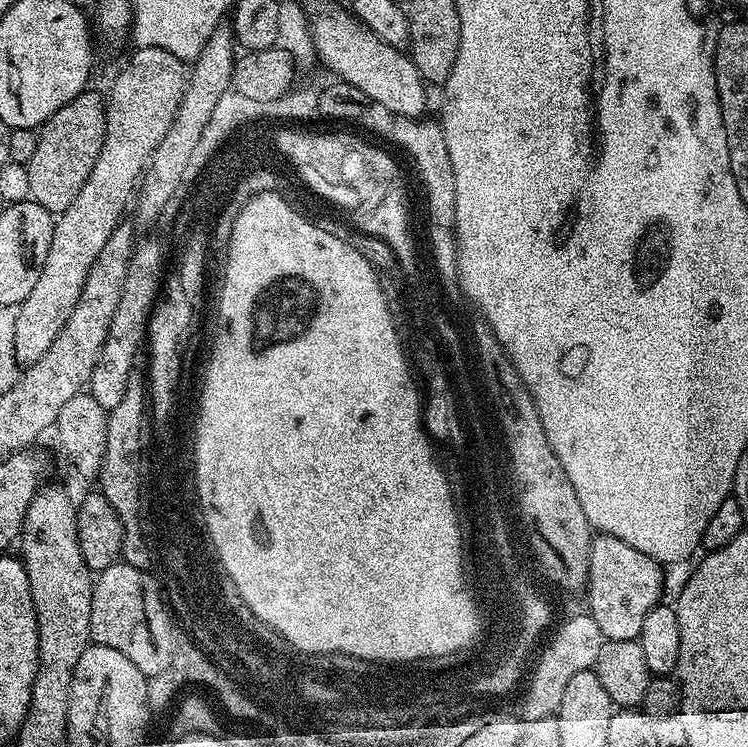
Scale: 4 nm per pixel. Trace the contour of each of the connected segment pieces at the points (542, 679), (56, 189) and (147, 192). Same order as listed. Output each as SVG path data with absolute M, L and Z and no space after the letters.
M581 614L570 617L560 629L557 627L551 633L548 642L549 644L541 650L540 657L535 657L536 669L533 670L532 677L530 672L526 680L528 689L524 692L524 701L520 704L521 713L519 712L525 721L547 716L555 717L562 702L562 690L566 690L566 682L570 682L574 674L582 674L595 665L602 637L598 630L598 622L594 622L594 618L590 615Z
M85 90L75 96L62 110L58 110L39 129L38 146L34 149L34 158L30 158L27 170L30 174L30 197L36 200L47 212L59 214L65 212L78 198L78 190L86 186L94 162L102 150L106 134L104 109L106 100L93 90Z
M221 26L210 34L206 46L191 61L190 71L186 76L184 97L176 110L176 120L166 130L166 136L152 152L152 159L148 161L144 169L143 177L138 185L138 191L134 196L134 208L136 204L136 216L144 224L152 224L163 217L164 208L173 201L172 195L181 191L183 182L182 169L185 159L189 155L189 149L196 144L200 127L208 118L211 108L218 106L224 99L224 91L229 91L232 82L232 66L238 56L238 48L234 43L232 29Z

